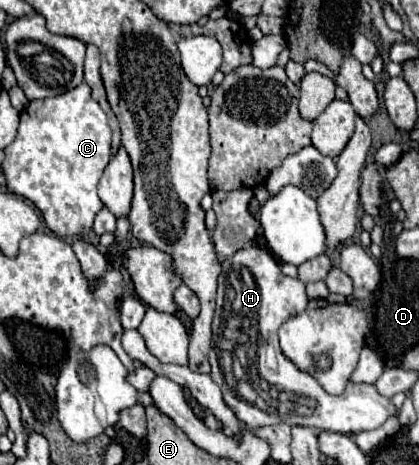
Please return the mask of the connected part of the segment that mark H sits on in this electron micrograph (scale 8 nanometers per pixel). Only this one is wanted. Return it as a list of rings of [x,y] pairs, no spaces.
[[[256,244],[236,251],[222,263],[212,323],[210,377],[220,387],[224,401],[248,427],[288,423],[344,435],[382,427],[394,415],[394,407],[388,397],[376,393],[374,385],[356,385],[350,381],[342,395],[328,395],[314,377],[300,371],[280,351],[280,325],[304,311],[306,303],[304,283],[282,275],[278,261]]]

